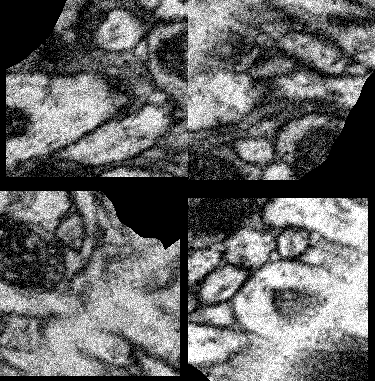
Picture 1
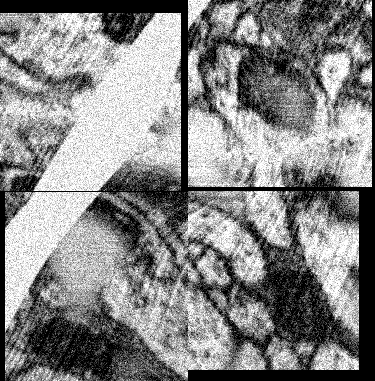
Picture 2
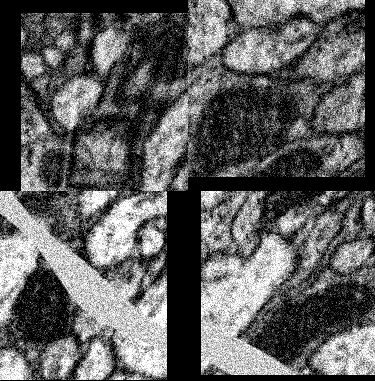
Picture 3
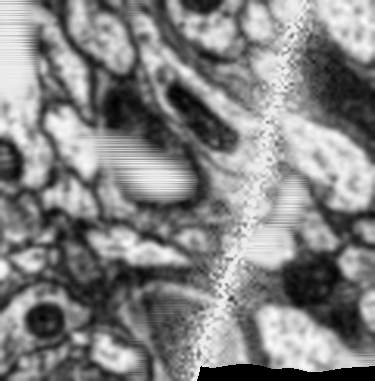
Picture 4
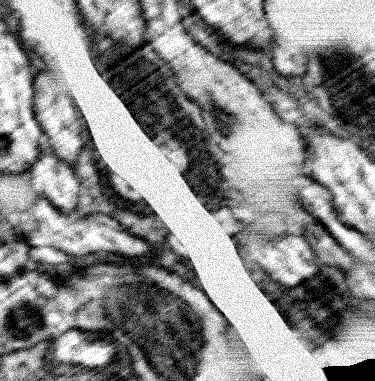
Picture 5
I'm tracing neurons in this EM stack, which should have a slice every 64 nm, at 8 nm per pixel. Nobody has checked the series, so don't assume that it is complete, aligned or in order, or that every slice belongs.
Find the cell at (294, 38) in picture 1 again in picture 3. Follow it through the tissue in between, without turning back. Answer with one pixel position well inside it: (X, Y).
(355, 105)

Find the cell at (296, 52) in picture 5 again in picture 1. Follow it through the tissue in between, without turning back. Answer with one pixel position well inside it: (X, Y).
(260, 153)

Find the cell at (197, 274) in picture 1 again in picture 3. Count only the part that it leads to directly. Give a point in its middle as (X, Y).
(58, 360)

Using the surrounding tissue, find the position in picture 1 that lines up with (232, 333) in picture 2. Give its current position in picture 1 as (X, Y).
(246, 274)

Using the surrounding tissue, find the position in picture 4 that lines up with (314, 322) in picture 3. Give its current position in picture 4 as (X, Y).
(325, 58)

